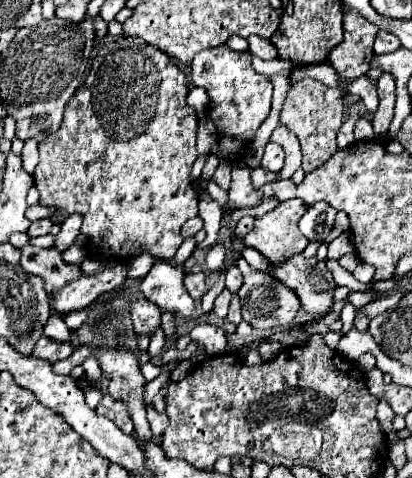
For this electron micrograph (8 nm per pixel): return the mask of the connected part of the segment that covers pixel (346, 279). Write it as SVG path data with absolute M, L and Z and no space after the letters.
M325 260L325 264L327 264L327 268L331 268L331 274L333 274L333 278L335 278L335 282L339 284L339 286L347 286L349 290L363 290L365 288L365 284L359 284L355 278L353 278L353 274L351 272L347 272L345 268L341 268L339 266L339 262L337 260Z

